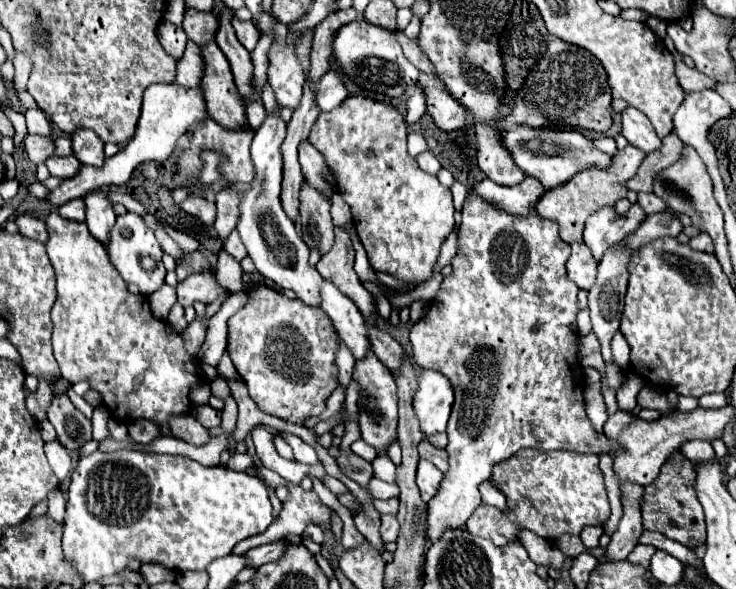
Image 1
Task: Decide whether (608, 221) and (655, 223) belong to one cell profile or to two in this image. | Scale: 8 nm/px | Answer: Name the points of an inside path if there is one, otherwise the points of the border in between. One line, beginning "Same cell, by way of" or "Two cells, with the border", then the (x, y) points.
Two cells, with the border (622, 242), (626, 236), (629, 236), (640, 227), (640, 224), (647, 218), (647, 215)

